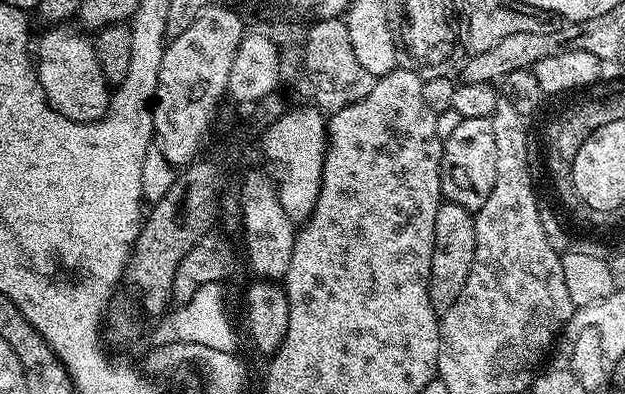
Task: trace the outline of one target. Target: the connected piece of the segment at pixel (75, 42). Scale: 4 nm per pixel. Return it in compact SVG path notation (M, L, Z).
M51 24L46 29L39 38L37 69L47 102L74 122L98 122L107 114L113 90L97 60L94 41L75 24Z

